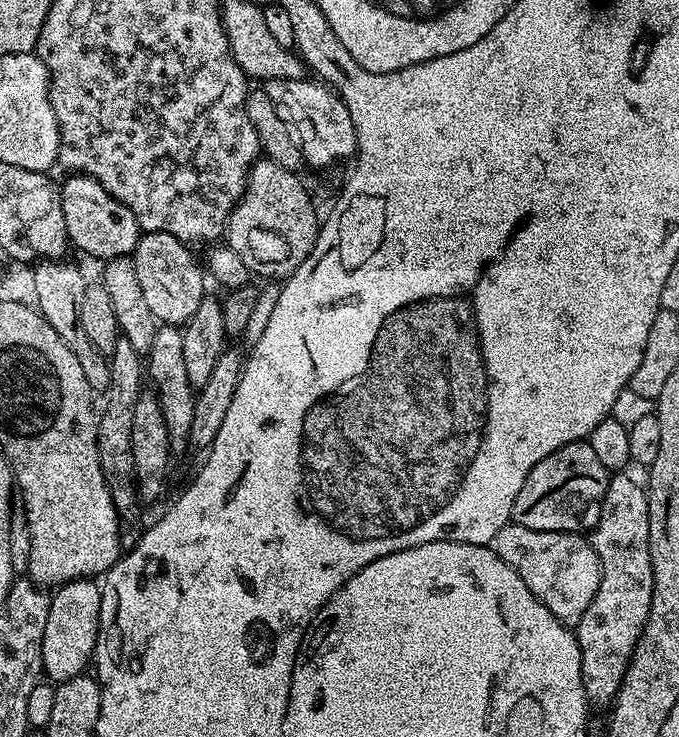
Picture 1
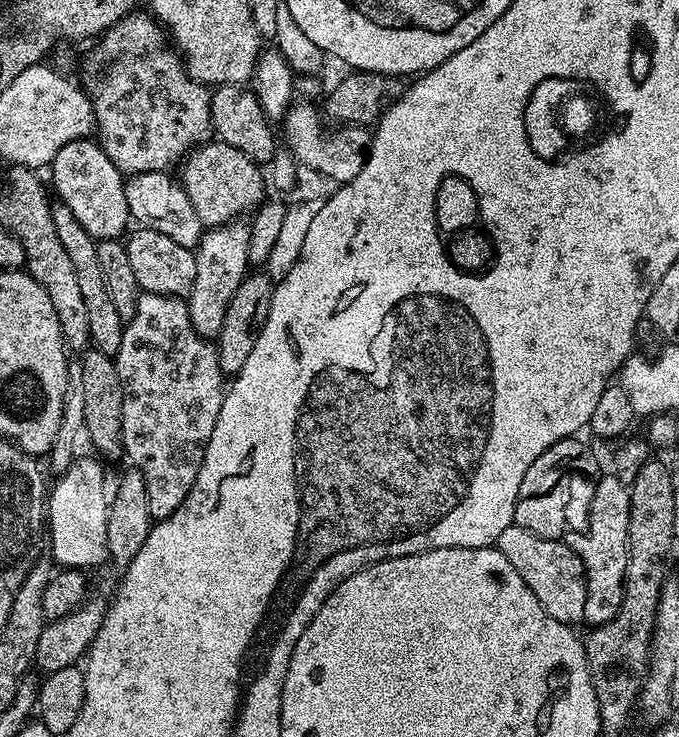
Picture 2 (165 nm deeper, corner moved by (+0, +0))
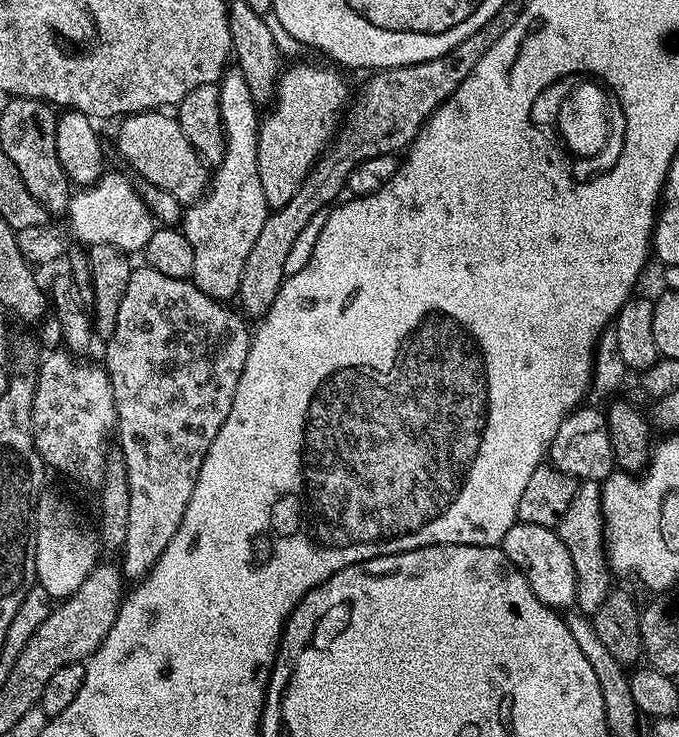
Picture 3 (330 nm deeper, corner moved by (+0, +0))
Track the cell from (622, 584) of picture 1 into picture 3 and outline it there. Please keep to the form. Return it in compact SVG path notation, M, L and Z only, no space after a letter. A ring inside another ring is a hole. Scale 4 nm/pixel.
M582 480L576 485L574 502L562 514L558 531L562 538L562 546L570 550L570 559L574 561L576 575L575 607L591 618L606 602L609 592L613 591L613 573L608 566L608 549L604 546L604 515L600 501L601 481Z

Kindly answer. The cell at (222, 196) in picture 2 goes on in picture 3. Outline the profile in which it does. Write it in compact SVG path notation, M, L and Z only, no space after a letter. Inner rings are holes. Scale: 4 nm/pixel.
M149 110L123 117L119 121L120 129L116 132L116 148L120 151L121 158L141 176L144 184L152 184L166 194L174 194L181 206L191 206L197 204L208 191L210 168L182 134L179 119L175 115L167 116L166 113L164 110Z

